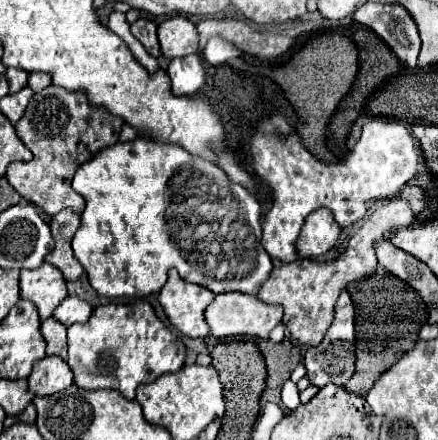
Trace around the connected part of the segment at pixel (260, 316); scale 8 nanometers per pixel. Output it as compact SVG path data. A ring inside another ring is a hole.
M221 293L215 297L215 301L207 307L205 319L211 327L211 335L215 337L227 337L227 335L253 335L261 339L269 339L269 333L275 325L281 323L283 311L279 305L267 305L255 295L245 293Z

